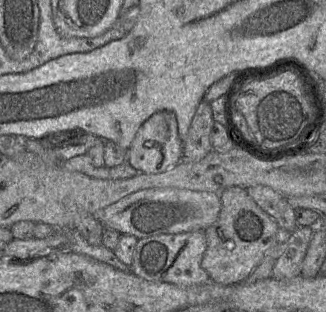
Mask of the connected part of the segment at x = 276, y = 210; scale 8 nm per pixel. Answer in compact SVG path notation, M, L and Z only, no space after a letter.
M256 185L246 188L254 202L274 219L282 231L292 233L298 226L295 219L295 209L287 198L268 186Z

